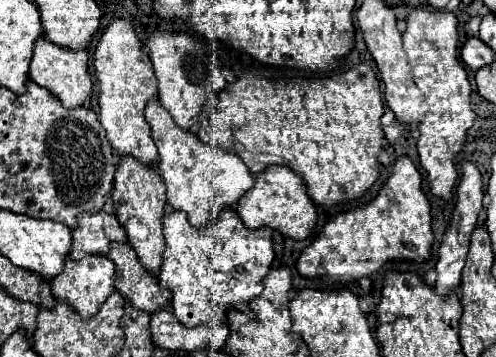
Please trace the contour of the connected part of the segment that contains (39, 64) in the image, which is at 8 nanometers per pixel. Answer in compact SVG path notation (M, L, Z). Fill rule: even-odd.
M42 35L34 43L34 55L32 55L28 75L40 87L52 91L62 101L64 107L82 105L84 99L92 93L92 79L88 75L88 51L86 49L70 51L70 49L58 47L56 43L50 43L48 39L44 39Z

